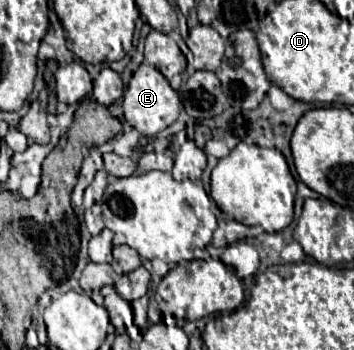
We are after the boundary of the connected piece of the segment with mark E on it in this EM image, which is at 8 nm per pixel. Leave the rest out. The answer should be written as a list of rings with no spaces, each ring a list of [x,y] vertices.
[[[141,63],[141,67],[133,73],[133,77],[127,85],[127,91],[123,95],[123,111],[125,111],[125,121],[131,127],[135,127],[145,137],[155,137],[157,133],[167,129],[179,117],[181,99],[179,99],[177,91],[171,89],[167,79],[153,65]]]

